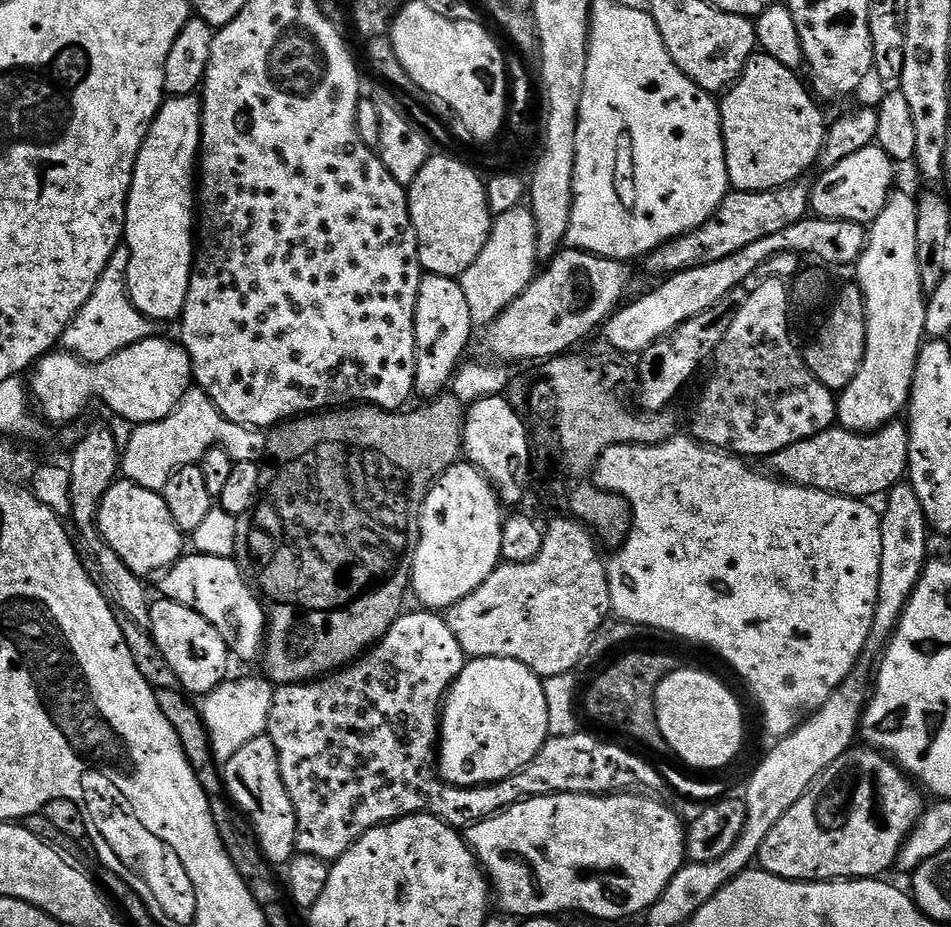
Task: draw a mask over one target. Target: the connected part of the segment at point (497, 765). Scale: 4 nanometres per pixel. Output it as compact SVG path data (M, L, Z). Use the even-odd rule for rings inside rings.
M472 658L445 696L438 767L447 784L478 788L505 780L532 763L550 738L544 681L510 658Z

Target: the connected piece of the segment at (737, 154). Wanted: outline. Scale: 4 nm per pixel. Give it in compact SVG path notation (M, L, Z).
M753 54L735 84L723 93L719 101L720 125L724 139L728 182L735 191L761 192L786 186L816 168L816 160L820 156L820 151L824 149L824 140L828 136L826 119L824 120L823 114L820 113L821 105L814 99L805 81L803 84L796 75L793 69L782 66L782 62L774 58Z

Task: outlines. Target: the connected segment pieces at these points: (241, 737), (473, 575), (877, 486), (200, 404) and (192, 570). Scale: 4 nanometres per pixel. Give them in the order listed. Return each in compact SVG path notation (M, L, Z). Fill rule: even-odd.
M264 676L227 680L205 696L200 708L201 716L210 734L212 753L219 763L228 761L246 742L267 731L274 696L275 687Z
M457 462L441 474L437 480L436 485L433 486L429 492L426 502L420 511L420 541L416 547L416 553L412 555L412 583L410 585L411 591L416 592L416 596L421 600L423 607L428 610L447 610L453 608L459 600L466 598L474 590L478 590L478 586L482 586L482 582L486 582L486 578L490 578L490 574L494 569L499 568L502 563L500 551L502 550L502 526L504 525L505 513L502 509L502 501L493 488L490 481L485 478L482 472L479 472L474 465L467 462Z
M893 422L877 432L851 432L839 426L822 430L822 434L814 434L814 438L806 438L802 442L794 442L794 446L786 446L786 450L778 450L767 457L773 473L787 478L791 483L801 484L814 490L822 490L839 496L852 496L855 500L883 497L895 484L907 477L910 463L910 442L908 441L908 425L904 422Z
M195 386L188 389L188 393L182 398L182 402L169 416L158 422L133 427L131 431L132 437L129 438L128 444L126 440L123 445L120 458L120 471L123 479L134 482L146 490L158 493L163 493L166 482L170 482L174 473L191 464L199 464L200 459L214 447L224 448L226 454L230 454L232 461L237 464L250 462L251 460L263 461L268 450L268 436L261 429L247 428L241 424L230 422L216 409L212 399L202 389Z
M185 554L159 580L159 595L165 600L190 606L190 610L202 614L202 618L206 618L206 622L210 622L210 626L222 634L229 653L235 659L236 656L240 660L252 660L255 656L257 659L263 653L266 608L235 559Z

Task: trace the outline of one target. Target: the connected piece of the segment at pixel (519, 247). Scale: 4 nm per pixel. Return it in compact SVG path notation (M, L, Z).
M521 206L495 217L482 254L459 277L466 302L472 304L473 321L491 322L510 306L516 296L528 289L528 283L537 275L536 223L531 211Z

